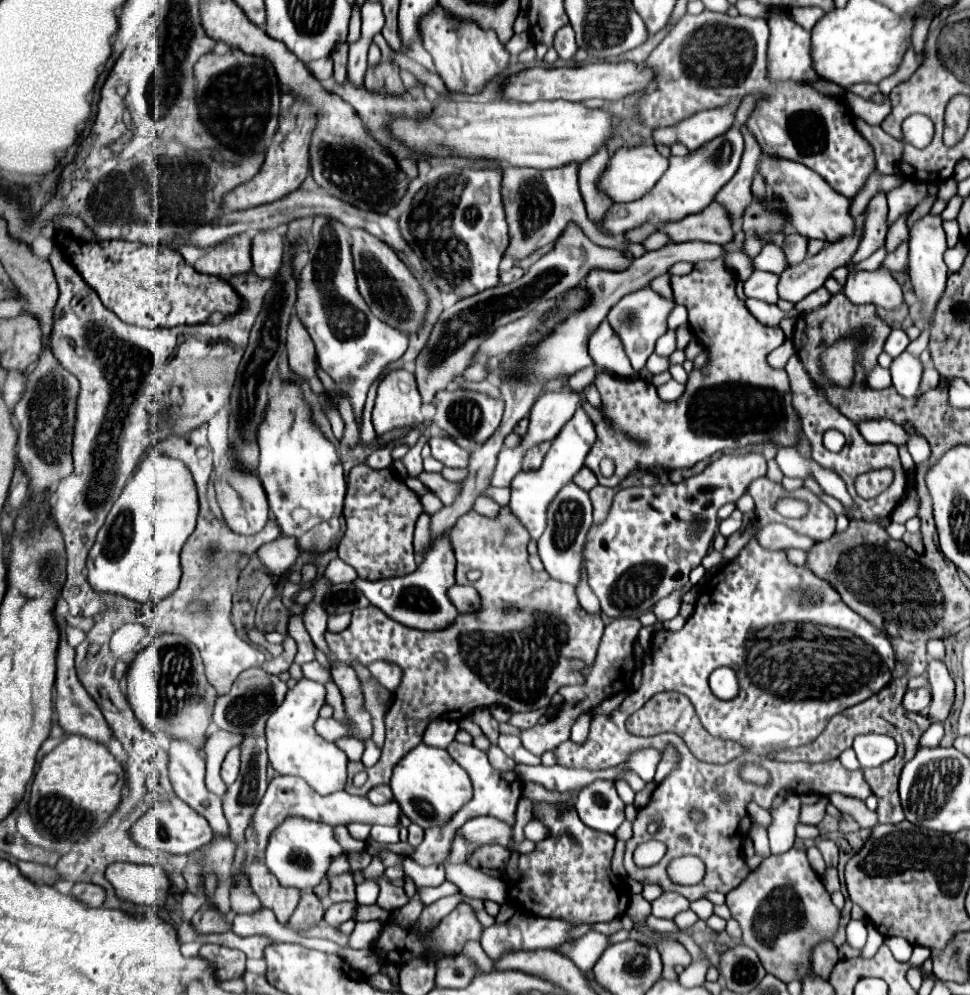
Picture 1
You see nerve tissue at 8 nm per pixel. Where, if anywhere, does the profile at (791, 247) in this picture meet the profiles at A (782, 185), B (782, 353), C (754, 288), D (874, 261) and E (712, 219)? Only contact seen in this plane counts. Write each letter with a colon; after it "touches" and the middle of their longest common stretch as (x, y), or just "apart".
A: touches (802, 235)
B: apart
C: apart
D: apart
E: apart

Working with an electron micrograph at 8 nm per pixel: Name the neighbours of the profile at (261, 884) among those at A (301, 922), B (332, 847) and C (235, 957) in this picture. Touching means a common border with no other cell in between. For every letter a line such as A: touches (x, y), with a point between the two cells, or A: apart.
A: touches (295, 908)
B: touches (277, 878)
C: apart

